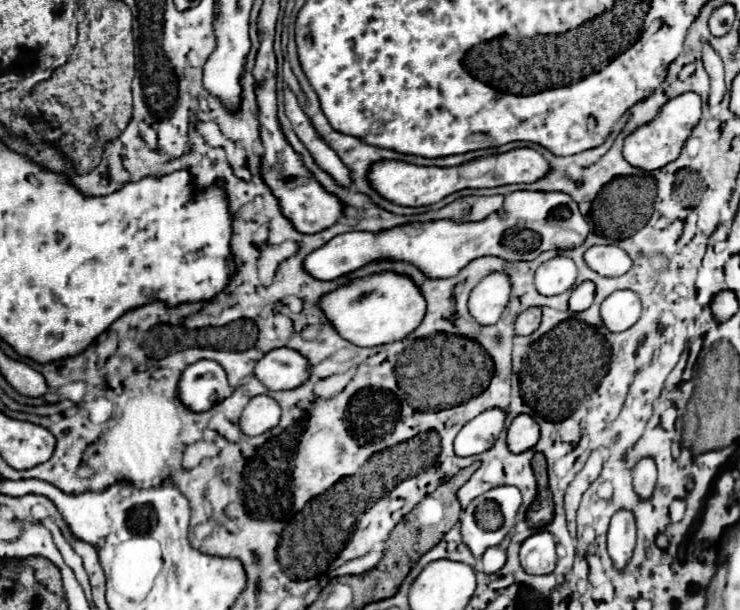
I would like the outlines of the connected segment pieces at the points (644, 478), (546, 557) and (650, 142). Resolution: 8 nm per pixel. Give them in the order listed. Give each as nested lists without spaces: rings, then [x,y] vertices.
[[[647,456],[641,458],[635,466],[633,466],[633,488],[641,498],[649,498],[653,488],[655,488],[655,478],[657,478],[657,468],[655,462]]]
[[[547,530],[529,536],[519,550],[523,570],[527,574],[549,574],[555,568],[555,542]]]
[[[687,92],[681,94],[677,98],[671,98],[655,116],[655,120],[639,126],[635,132],[631,132],[625,140],[623,140],[623,158],[641,170],[657,170],[663,168],[665,164],[673,162],[685,140],[689,138],[693,126],[699,122],[701,118],[701,98],[695,92]]]

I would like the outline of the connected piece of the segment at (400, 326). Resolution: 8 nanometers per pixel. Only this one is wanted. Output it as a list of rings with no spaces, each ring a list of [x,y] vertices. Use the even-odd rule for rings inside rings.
[[[379,272],[349,280],[321,296],[319,306],[339,336],[355,346],[381,346],[403,340],[423,322],[427,312],[427,300],[419,286],[399,272]]]

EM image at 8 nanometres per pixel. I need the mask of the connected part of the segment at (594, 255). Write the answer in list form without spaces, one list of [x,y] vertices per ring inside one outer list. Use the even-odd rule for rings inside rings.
[[[615,244],[609,246],[591,246],[585,252],[585,262],[591,270],[601,276],[617,278],[623,276],[631,268],[631,258]]]

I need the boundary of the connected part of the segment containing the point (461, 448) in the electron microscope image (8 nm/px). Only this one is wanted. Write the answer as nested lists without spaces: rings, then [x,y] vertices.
[[[491,408],[475,416],[467,422],[455,438],[455,454],[457,456],[475,456],[489,450],[503,430],[505,412],[499,408]]]

